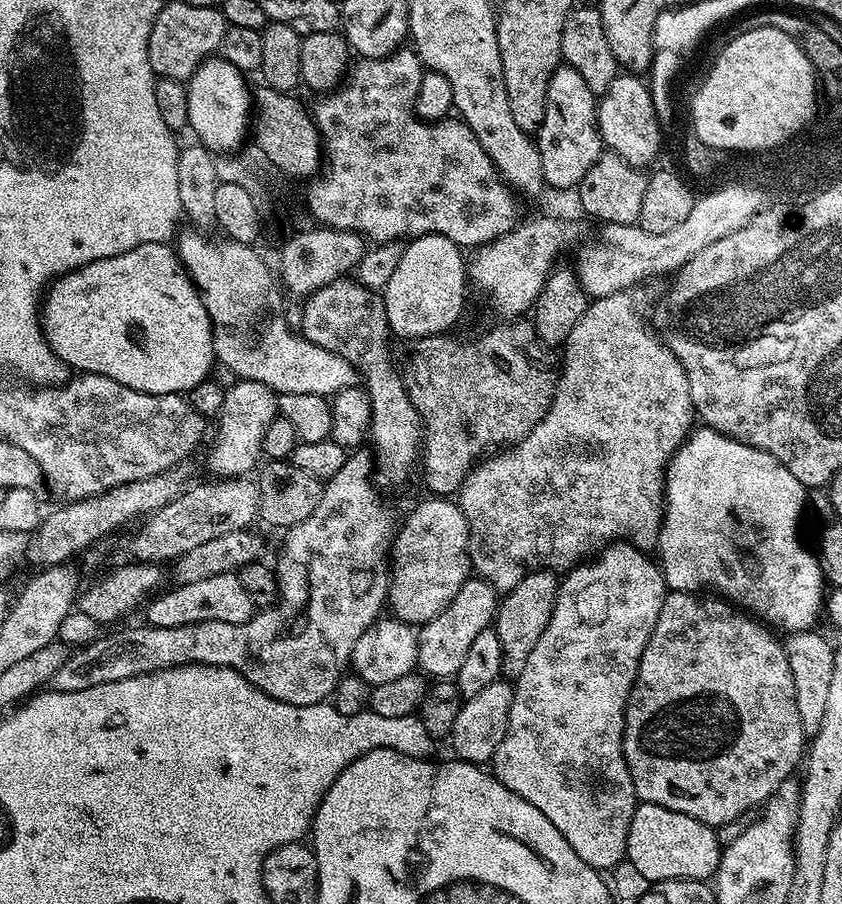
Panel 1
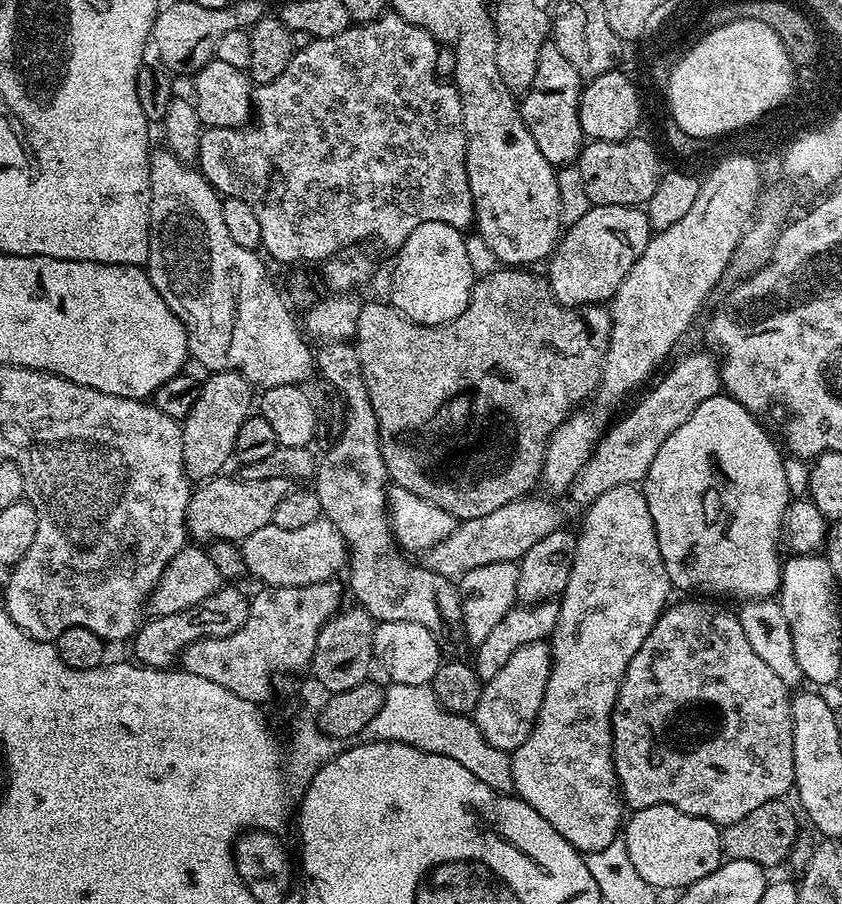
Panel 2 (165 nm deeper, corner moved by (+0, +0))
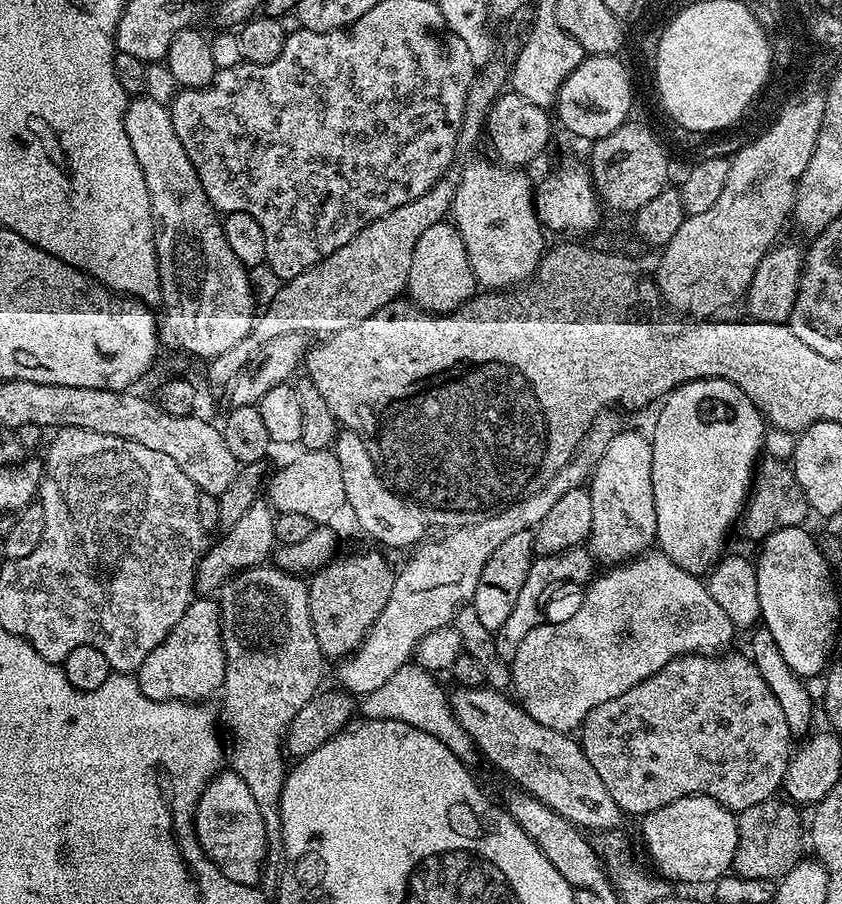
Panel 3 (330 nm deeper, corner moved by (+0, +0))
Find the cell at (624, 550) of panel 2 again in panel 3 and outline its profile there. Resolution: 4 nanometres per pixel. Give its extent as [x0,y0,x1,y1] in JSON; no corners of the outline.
[587,430,658,566]

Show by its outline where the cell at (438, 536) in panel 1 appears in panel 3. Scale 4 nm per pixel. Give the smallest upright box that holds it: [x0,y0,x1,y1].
[334,430,426,548]

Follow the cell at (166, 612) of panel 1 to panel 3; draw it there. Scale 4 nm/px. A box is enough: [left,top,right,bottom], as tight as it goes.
[134,598,226,702]

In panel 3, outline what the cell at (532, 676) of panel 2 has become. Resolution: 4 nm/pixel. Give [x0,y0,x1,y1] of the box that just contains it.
[510,550,734,733]

